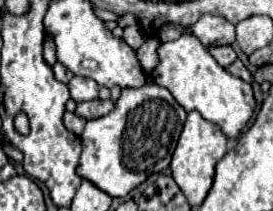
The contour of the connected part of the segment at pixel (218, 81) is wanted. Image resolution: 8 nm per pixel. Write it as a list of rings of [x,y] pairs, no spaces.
[[[184,33],[176,41],[160,43],[158,59],[160,63],[150,73],[154,83],[166,87],[186,111],[196,109],[206,121],[218,123],[226,137],[236,139],[240,135],[256,107],[250,83],[240,81],[240,77],[232,77],[224,67],[220,67],[208,49],[200,45],[198,37],[192,37],[192,33]]]

